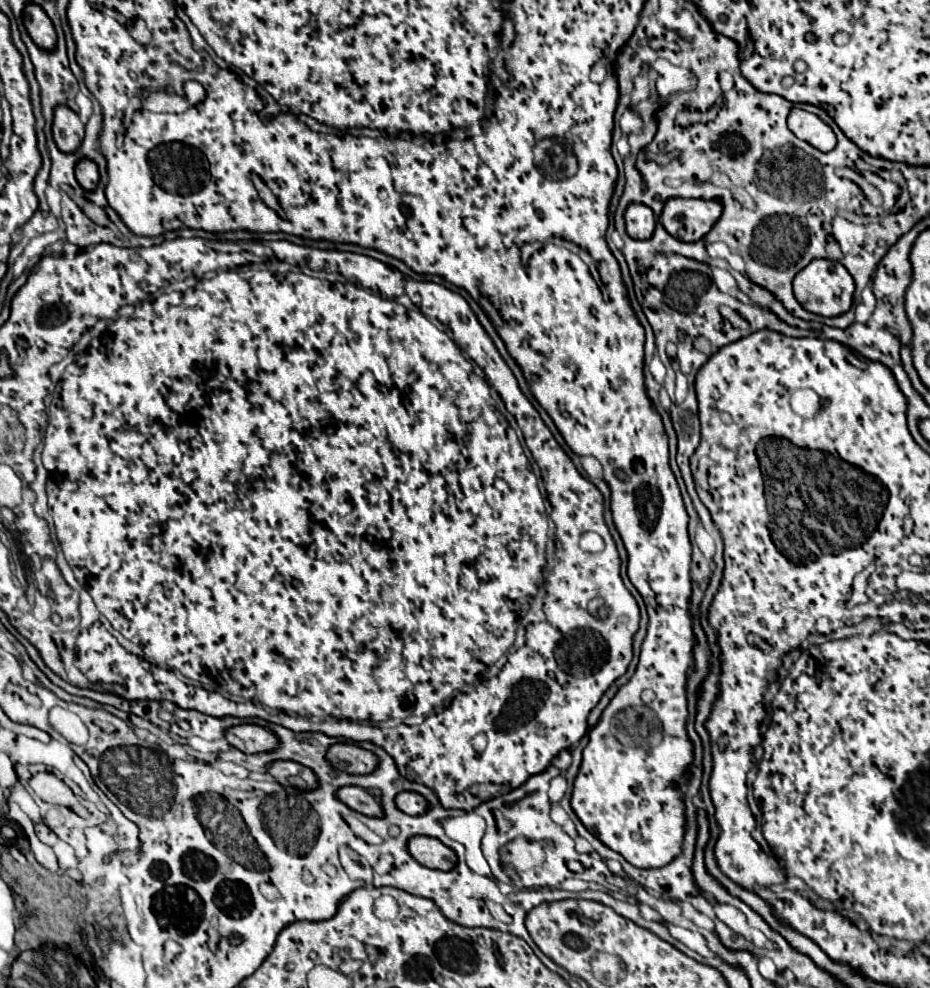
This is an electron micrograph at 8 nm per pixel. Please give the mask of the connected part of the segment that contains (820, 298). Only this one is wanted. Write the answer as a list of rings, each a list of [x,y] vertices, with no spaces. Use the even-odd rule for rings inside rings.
[[[831,259],[811,261],[793,279],[793,293],[797,295],[797,301],[807,311],[815,315],[823,315],[823,317],[839,317],[847,313],[853,305],[853,291],[855,291],[855,283],[849,271],[839,261],[831,261]]]

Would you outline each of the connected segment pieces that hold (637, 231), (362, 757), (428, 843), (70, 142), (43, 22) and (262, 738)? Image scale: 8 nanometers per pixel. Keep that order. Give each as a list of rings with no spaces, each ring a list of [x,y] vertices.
[[[633,203],[625,211],[625,225],[627,225],[627,233],[633,239],[641,239],[641,241],[651,239],[655,225],[657,225],[655,213],[647,205]]]
[[[337,743],[327,751],[327,759],[335,769],[347,771],[351,775],[369,775],[377,769],[379,757],[373,751],[367,751],[359,745]]]
[[[417,835],[409,839],[409,853],[421,865],[439,871],[451,871],[457,865],[457,855],[453,849],[443,845],[439,839]]]
[[[57,105],[53,119],[53,139],[57,147],[65,153],[73,153],[79,149],[83,135],[85,135],[85,125],[79,119],[79,115],[67,105]]]
[[[25,5],[23,9],[23,23],[31,35],[31,39],[43,47],[43,49],[53,49],[57,41],[57,33],[53,29],[51,19],[47,17],[45,9],[41,5]]]
[[[239,725],[239,727],[231,727],[225,731],[225,739],[229,745],[237,747],[239,751],[247,753],[247,755],[255,755],[255,753],[267,753],[279,747],[279,739],[257,725]]]

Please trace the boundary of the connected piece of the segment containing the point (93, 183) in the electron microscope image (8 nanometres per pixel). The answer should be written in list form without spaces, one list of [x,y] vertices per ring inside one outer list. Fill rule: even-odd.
[[[81,157],[79,163],[75,165],[75,177],[81,183],[83,189],[93,191],[97,187],[99,181],[99,171],[97,171],[97,163],[91,161],[89,157]]]

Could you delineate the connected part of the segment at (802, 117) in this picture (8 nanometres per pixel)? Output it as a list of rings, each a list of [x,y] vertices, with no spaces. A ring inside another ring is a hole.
[[[793,107],[787,123],[789,123],[789,129],[795,137],[807,141],[809,145],[813,145],[819,151],[831,151],[837,143],[831,127],[827,123],[823,123],[817,115],[807,113],[803,109]]]

